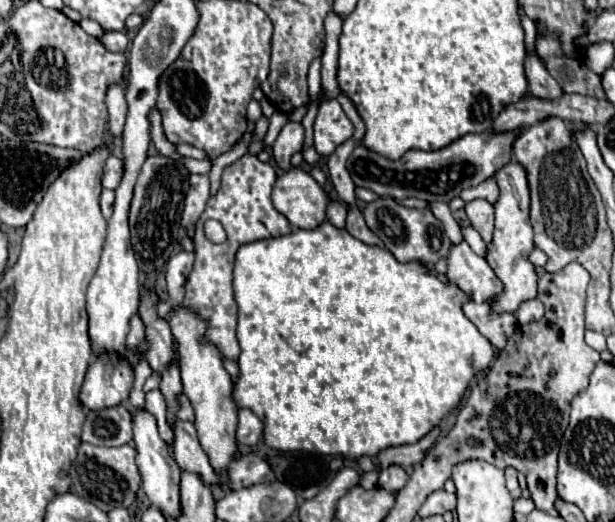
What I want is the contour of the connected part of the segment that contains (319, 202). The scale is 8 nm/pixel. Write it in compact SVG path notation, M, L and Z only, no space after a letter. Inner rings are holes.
M302 168L280 174L272 188L274 208L288 218L292 228L316 228L326 218L326 192Z

